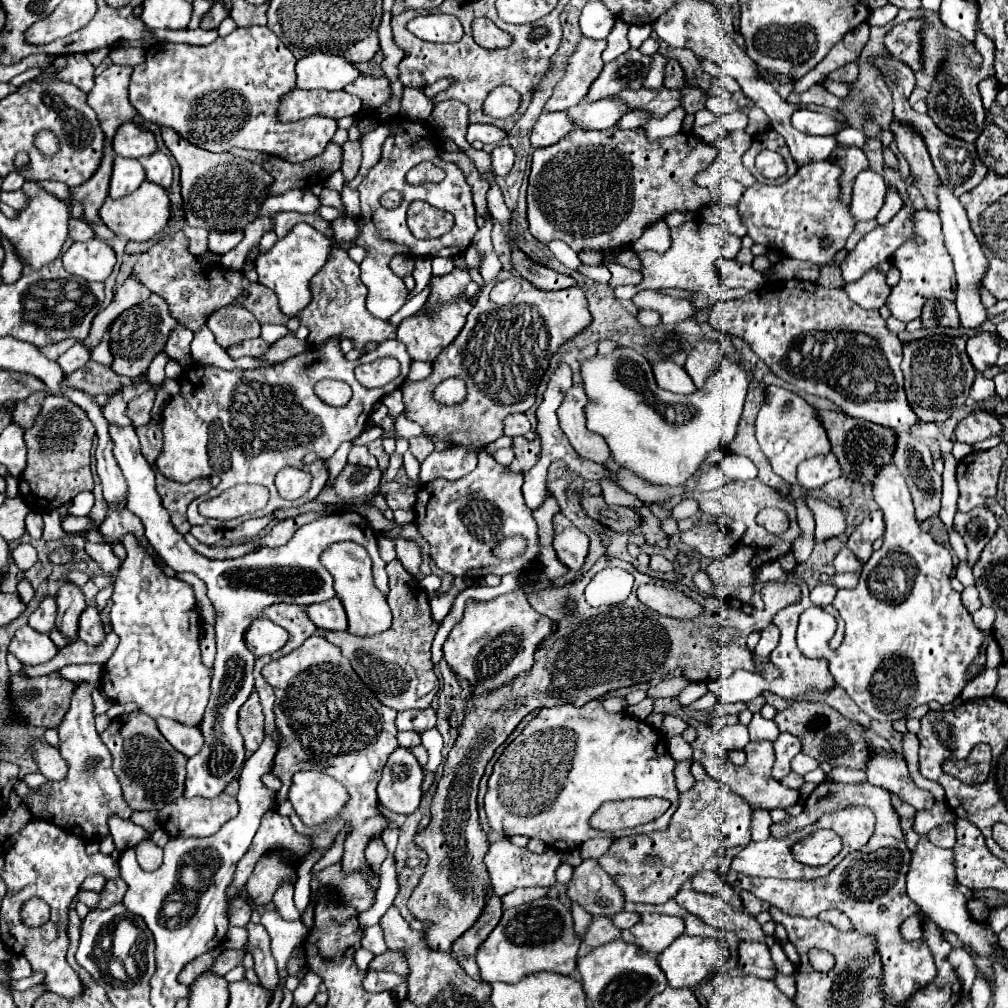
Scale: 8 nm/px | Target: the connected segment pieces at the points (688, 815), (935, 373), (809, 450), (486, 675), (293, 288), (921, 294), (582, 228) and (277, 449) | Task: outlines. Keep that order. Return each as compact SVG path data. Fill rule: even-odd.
M706 778L704 782L696 782L688 792L680 794L678 808L670 820L670 826L664 832L650 832L650 834L638 834L620 838L616 844L610 846L606 854L600 856L600 866L608 872L608 876L616 882L616 886L622 890L624 900L628 902L644 902L644 904L664 904L666 900L674 898L680 886L700 872L710 856L718 852L718 848L728 846L746 846L750 842L750 814L752 810L740 796L736 796L726 784Z
M930 336L906 344L901 370L906 378L904 388L910 408L920 420L928 420L928 422L948 420L952 412L968 400L976 376L976 370L966 354L966 336L962 338Z
M768 386L768 396L758 412L756 438L760 442L764 456L770 460L772 470L788 484L798 482L796 466L802 460L830 452L830 442L828 442L826 430L816 418L816 408L810 406L806 400L802 400L798 394L792 394L790 390L776 388L776 386Z
M522 590L508 592L494 600L468 600L464 618L454 626L444 644L444 660L452 672L472 686L484 686L484 692L510 684L522 672L528 672L534 663L534 652L540 642L552 633L550 618L538 614L526 600Z
M298 224L286 238L278 240L270 252L258 256L256 260L258 282L276 292L280 308L286 316L296 316L300 310L304 310L310 304L312 300L310 278L326 264L326 258L334 246L348 250L350 242L340 242L336 238L330 238L308 224Z
M928 208L918 210L914 228L916 228L916 236L922 236L926 242L922 246L918 246L914 240L908 240L892 254L892 260L890 260L890 264L900 270L902 278L892 288L892 292L886 300L886 306L890 308L892 316L902 322L912 322L920 317L922 304L926 302L928 294L938 296L938 298L948 298L952 302L956 300L957 283L954 266L944 245L942 224L938 213L928 210Z
M574 128L572 132L568 132L566 138L562 138L558 144L554 146L548 146L548 148L540 148L540 150L534 150L532 154L532 172L530 172L530 184L528 184L528 230L530 234L540 242L540 244L548 244L552 240L562 240L566 242L572 250L580 252L580 250L586 250L586 248L592 248L592 250L620 250L620 248L630 248L640 236L642 232L660 222L664 216L668 216L670 212L684 212L684 214L694 214L702 208L706 208L712 200L710 192L706 188L700 188L694 184L694 176L708 168L712 164L712 158L716 156L716 150L708 144L704 144L702 140L696 140L694 134L686 132L684 134L676 134L676 136L670 136L670 138L662 138L658 142L648 142L646 134L644 134L644 128L634 128L634 130L616 130L616 128L608 128L608 130L580 130L580 128Z
M326 340L319 347L311 347L308 351L290 358L282 364L256 370L222 370L214 366L194 366L180 382L182 392L174 396L162 412L162 430L164 430L164 450L156 460L160 472L174 482L192 482L194 478L220 476L220 484L212 488L206 496L194 500L188 506L188 522L196 524L212 524L214 528L234 528L242 524L248 516L220 522L208 520L200 516L198 504L206 498L220 496L226 488L234 484L260 484L270 490L270 500L264 510L252 516L266 516L278 508L298 508L306 502L314 500L326 480L328 468L326 458L330 458L342 442L353 441L366 428L366 420L372 414L372 406L380 402L386 394L400 388L410 372L410 356L400 342L382 342L370 354L364 354L360 360L350 362L344 358L340 350L340 340ZM382 356L392 356L400 362L400 376L382 388L364 388L354 380L354 368L362 362L372 362ZM322 378L336 378L348 382L352 386L352 398L346 406L334 408L324 404L314 394L314 384ZM314 452L320 462L312 462L312 466L304 464L302 458ZM284 466L296 466L312 472L310 490L298 498L296 502L286 502L274 490L274 476Z

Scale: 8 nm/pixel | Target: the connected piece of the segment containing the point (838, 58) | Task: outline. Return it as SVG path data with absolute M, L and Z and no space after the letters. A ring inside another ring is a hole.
M866 22L856 26L852 32L848 32L848 36L844 36L844 40L840 40L840 44L836 44L832 52L828 52L828 56L814 70L810 70L806 76L794 82L794 92L804 92L810 86L814 86L824 74L830 74L836 68L858 60L862 48L868 42L868 34L870 34L870 26Z

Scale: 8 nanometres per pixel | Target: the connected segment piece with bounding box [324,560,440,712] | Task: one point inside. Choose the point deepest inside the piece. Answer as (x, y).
(395, 665)

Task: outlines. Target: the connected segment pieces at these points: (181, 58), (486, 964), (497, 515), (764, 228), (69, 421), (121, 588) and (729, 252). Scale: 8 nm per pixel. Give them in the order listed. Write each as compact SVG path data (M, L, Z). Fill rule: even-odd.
M266 26L236 28L232 34L224 38L216 38L208 46L158 42L146 50L146 60L134 66L130 78L130 102L146 122L174 128L184 140L208 152L222 154L222 152L230 152L234 146L234 148L266 152L282 160L288 158L310 160L320 152L324 152L326 144L332 140L334 132L338 130L338 124L334 118L328 116L308 116L296 122L278 120L280 98L284 96L284 92L296 86L294 66L296 66L294 54Z
M534 900L524 906L516 906L504 910L502 920L490 932L490 936L480 944L476 952L476 964L480 970L480 978L484 982L518 982L522 976L534 972L558 972L570 976L576 972L576 954L580 948L580 936L574 932L574 920L568 908L564 908L558 900Z
M486 450L480 452L478 466L468 476L456 482L432 480L422 484L416 492L414 510L416 526L422 538L430 544L430 558L440 570L450 572L452 576L504 576L524 568L534 568L540 554L536 536L538 526L532 510L522 498L522 474L508 472L508 468L498 464ZM512 536L522 536L528 542L524 554L510 560L496 558L492 550L498 542Z
M832 160L802 166L788 182L780 186L754 182L746 188L744 198L740 198L736 208L748 226L748 236L756 244L784 250L784 256L812 262L816 266L832 262L856 226L850 206L840 200L840 166Z
M46 396L36 424L24 430L24 440L28 446L28 464L22 472L20 496L30 504L32 512L46 514L68 504L78 492L92 490L90 472L90 450L94 440L94 428L86 412L72 404L64 396Z
M134 536L124 538L124 548L128 552L120 566L118 578L114 582L112 594L112 628L120 636L120 644L102 674L102 690L110 700L134 702L140 712L150 718L172 718L186 726L198 726L210 696L210 668L200 660L200 617L197 612L194 590L188 582L178 578L168 578L148 556L148 552L138 544Z
M694 218L694 220L688 220L684 222L682 226L678 228L672 228L672 244L674 248L670 248L668 252L664 254L658 254L658 252L652 252L652 250L646 250L646 252L640 252L640 260L642 260L642 284L638 286L620 286L614 290L616 298L620 300L626 300L626 298L632 298L636 292L640 290L658 290L658 288L684 288L684 290L690 290L694 292L692 296L692 302L698 310L706 308L708 304L714 304L716 300L730 300L740 299L749 293L744 288L728 289L724 288L720 282L718 282L718 276L716 276L716 266L714 262L718 258L734 258L740 250L740 238L734 236L734 234L724 234L724 230L720 230L718 226L712 226L712 224L706 224L704 220L700 218Z

